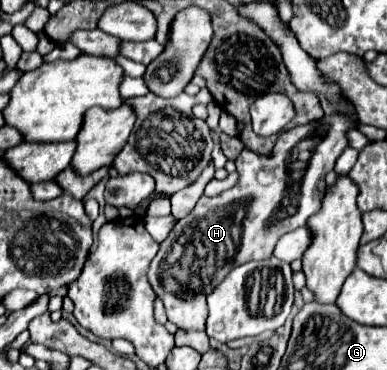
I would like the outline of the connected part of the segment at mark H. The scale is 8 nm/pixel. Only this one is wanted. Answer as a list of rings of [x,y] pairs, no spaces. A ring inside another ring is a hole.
[[[323,116],[317,122],[297,126],[289,132],[279,134],[269,156],[245,148],[235,160],[239,182],[219,196],[199,198],[195,210],[175,222],[169,236],[159,244],[159,252],[153,258],[147,274],[151,288],[165,304],[169,322],[173,322],[181,330],[205,330],[207,294],[213,292],[213,288],[219,286],[235,266],[241,266],[249,260],[271,258],[283,234],[305,226],[307,218],[321,210],[321,202],[327,192],[325,174],[333,170],[335,160],[347,148],[345,134],[351,124],[351,116]],[[305,138],[317,138],[317,146],[313,148],[301,182],[295,182],[291,180],[287,166],[291,162],[295,146]],[[261,170],[269,170],[269,184],[263,184],[263,180],[259,178]],[[279,210],[283,210],[283,218],[275,220],[275,212]],[[179,254],[191,254],[191,260],[181,260]],[[193,258],[197,260],[197,274],[193,274]]]

